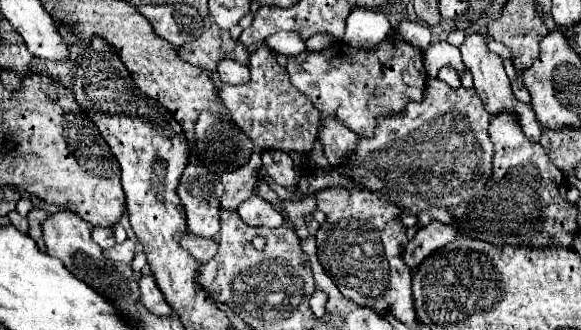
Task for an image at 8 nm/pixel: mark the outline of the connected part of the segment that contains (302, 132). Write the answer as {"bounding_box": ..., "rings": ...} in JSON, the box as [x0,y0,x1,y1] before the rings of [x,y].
{"bounding_box":[220,46,320,152],"rings":[[[258,46],[250,52],[250,82],[244,86],[220,86],[220,100],[226,106],[232,120],[250,132],[254,146],[262,148],[282,148],[286,152],[310,152],[318,136],[320,112],[314,104],[292,86],[288,72],[276,62],[276,54],[266,46]]]}

